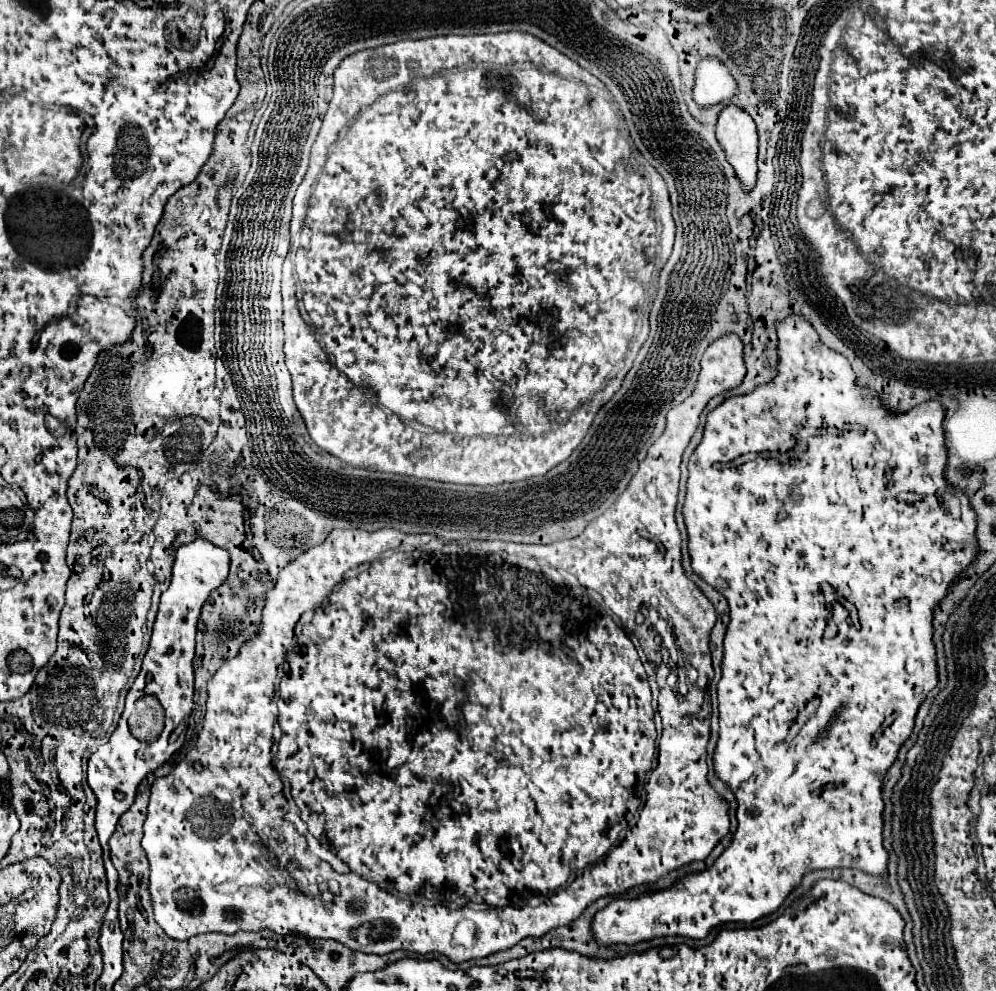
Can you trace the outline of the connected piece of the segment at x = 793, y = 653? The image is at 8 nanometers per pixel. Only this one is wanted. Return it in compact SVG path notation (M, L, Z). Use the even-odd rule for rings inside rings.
M793 314L793 316L785 318L785 320L777 326L777 336L779 336L779 366L777 366L777 376L773 378L773 382L763 384L763 386L755 388L753 392L749 392L749 394L745 394L745 396L737 396L737 398L725 400L721 406L717 406L717 408L707 416L703 440L701 440L701 444L695 448L695 452L693 452L693 456L691 456L691 460L689 460L687 500L685 500L685 506L683 506L683 516L685 516L685 524L687 524L687 532L689 532L691 566L693 566L693 570L695 570L705 582L709 582L711 586L715 586L715 588L721 590L721 594L727 598L729 608L731 608L731 622L729 622L727 634L725 634L723 676L721 676L721 680L719 680L719 684L717 684L717 694L719 694L719 726L721 726L721 728L719 728L719 742L717 742L717 750L715 750L715 770L717 770L719 778L729 784L731 792L735 794L735 798L737 798L737 802L739 802L739 806L737 806L739 828L737 828L737 832L735 832L735 836L733 836L733 840L731 840L731 846L719 856L719 860L715 860L715 864L713 864L711 868L707 868L707 870L703 870L703 872L699 872L699 874L693 874L693 876L685 876L683 880L679 880L679 882L677 882L675 886L671 886L671 888L665 888L665 890L659 890L659 892L653 892L653 894L643 894L643 896L633 898L633 900L615 900L615 902L607 904L601 912L597 912L595 918L593 918L593 936L595 936L595 940L597 940L599 944L603 944L603 946L609 946L609 944L635 944L635 942L639 942L639 940L651 940L651 938L659 938L659 936L705 938L705 936L709 934L709 930L715 928L715 926L719 926L719 924L725 924L725 922L753 922L753 920L757 920L757 918L761 918L761 916L765 916L765 914L775 912L775 910L783 904L783 900L787 898L787 894L801 882L801 876L803 876L805 872L811 872L811 870L821 870L821 868L859 868L859 870L863 870L863 872L867 872L867 874L883 874L883 872L885 872L883 862L887 862L889 856L887 856L887 850L883 848L883 820L881 820L883 800L881 800L881 784L883 784L883 778L885 778L885 774L887 774L887 768L895 762L901 744L903 744L903 742L911 736L911 732L913 732L913 718L915 718L915 714L917 714L917 708L919 708L921 700L923 700L923 698L927 696L927 692L929 692L931 688L935 688L935 684L937 684L935 646L933 646L933 640L931 640L931 636L933 636L933 626L931 626L933 606L939 604L939 600L947 594L947 588L951 586L951 582L955 582L955 580L961 576L961 572L975 560L975 528L977 528L977 526L975 526L975 512L971 510L971 504L969 504L967 496L965 496L961 490L957 490L955 486L951 486L951 484L945 480L945 476L943 476L943 472L945 472L945 462L947 462L947 450L945 450L945 446L943 446L943 418L945 418L945 408L943 408L939 402L929 400L929 402L923 402L923 404L911 408L911 410L905 412L905 414L893 416L893 414L889 414L889 410L883 410L877 394L873 394L871 390L859 388L859 386L855 384L855 372L851 370L847 358L843 358L841 354L829 350L829 348L819 340L819 336L817 336L817 332L813 330L813 326L811 326L809 322L805 322L801 316L795 316L795 314ZM807 426L811 426L811 428L827 428L827 430L817 430L817 432L809 438L809 448L807 448L807 452L795 456L795 458L789 460L787 464L779 464L779 460L775 460L775 458L763 458L763 456L755 456L753 460L751 460L751 456L749 456L749 460L741 460L741 464L729 464L729 462L733 462L735 458L745 456L745 454L761 454L761 452L779 452L779 454L785 454L785 452L791 452L791 450L795 450L795 444L797 444L797 438L799 438L799 428L807 428ZM895 450L897 450L897 456L899 456L899 458L909 458L909 482L905 480L903 492L915 492L915 494L919 494L919 496L913 496L913 502L907 502L907 500L903 500L903 498L897 498L897 494L899 494L897 488L887 490L887 478L885 478L885 474L883 474L883 466L887 464L887 458L893 456ZM821 582L829 582L829 584L833 586L833 590L837 592L837 598L847 598L847 602L849 602L849 604L855 608L855 612L857 612L857 618L853 618L853 608L845 608L841 602L833 602L833 608L831 608L831 610L833 610L833 622L837 624L839 634L833 636L831 640L825 640L825 638L823 638L823 628L827 626L829 610L827 610L825 598L823 598L821 588L819 588ZM811 696L819 696L819 698L821 698L815 716L811 716L811 722L807 722L807 728L801 728L795 736L789 736L791 724L793 724L793 720L795 720L795 716L797 716L797 712L799 712L799 704L805 706L805 702L807 702ZM793 772L809 772L809 792L801 792L801 794L797 796L797 806L793 806L793 804L795 804L795 802L793 802Z

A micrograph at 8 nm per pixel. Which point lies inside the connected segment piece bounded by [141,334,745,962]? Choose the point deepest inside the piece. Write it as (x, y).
(484, 725)

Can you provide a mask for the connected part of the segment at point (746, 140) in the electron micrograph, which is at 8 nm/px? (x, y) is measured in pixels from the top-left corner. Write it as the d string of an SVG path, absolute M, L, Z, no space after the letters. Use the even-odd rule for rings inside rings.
M735 104L723 106L717 120L717 140L745 190L751 190L757 178L757 130L753 118Z

